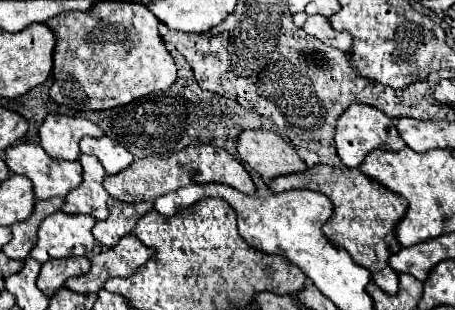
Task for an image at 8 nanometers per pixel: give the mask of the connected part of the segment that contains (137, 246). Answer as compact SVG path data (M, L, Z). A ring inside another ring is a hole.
M126 235L112 249L92 257L92 269L86 275L70 277L66 287L76 293L98 293L110 277L130 277L140 265L154 255L152 247L144 245L136 235Z

